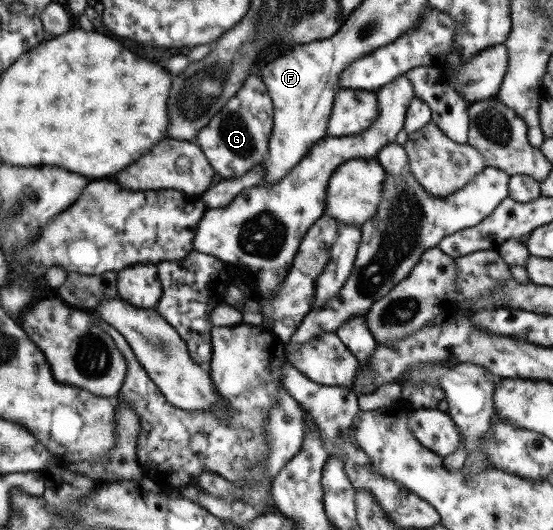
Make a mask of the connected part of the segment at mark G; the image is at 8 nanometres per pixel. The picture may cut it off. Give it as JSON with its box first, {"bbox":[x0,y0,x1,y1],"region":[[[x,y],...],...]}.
{"bbox":[194,73,273,179],"region":[[[252,73],[241,88],[235,92],[235,95],[227,100],[227,103],[207,122],[203,129],[199,128],[197,137],[194,137],[194,142],[198,148],[203,151],[206,160],[213,168],[214,173],[217,173],[222,179],[239,178],[244,173],[247,173],[252,167],[263,163],[266,157],[268,141],[272,130],[273,117],[272,101],[266,92],[265,85],[258,74]]]}

